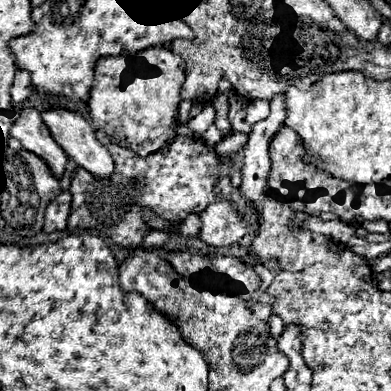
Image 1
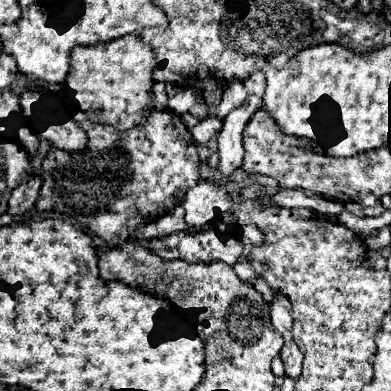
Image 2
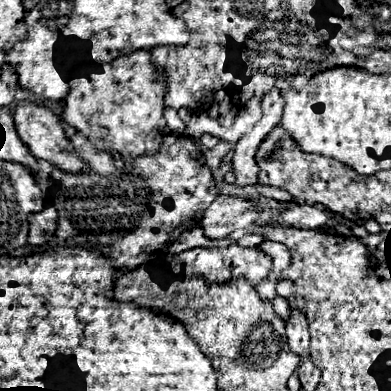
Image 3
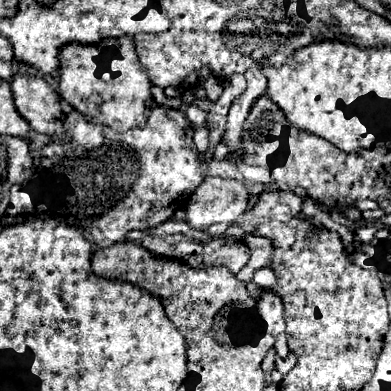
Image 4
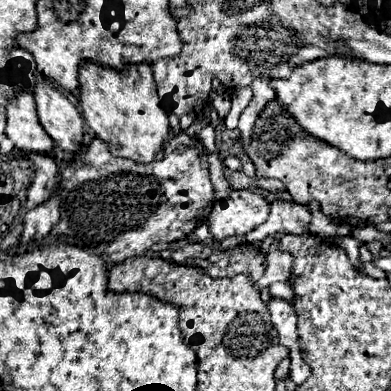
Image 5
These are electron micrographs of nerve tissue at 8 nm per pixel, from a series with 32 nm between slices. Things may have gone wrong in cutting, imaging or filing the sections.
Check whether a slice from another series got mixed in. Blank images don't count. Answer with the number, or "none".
none

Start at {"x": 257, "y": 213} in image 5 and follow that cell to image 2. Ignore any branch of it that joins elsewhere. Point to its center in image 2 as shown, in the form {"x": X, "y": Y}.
{"x": 202, "y": 205}

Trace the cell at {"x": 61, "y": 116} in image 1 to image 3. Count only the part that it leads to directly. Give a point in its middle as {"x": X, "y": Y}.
{"x": 40, "y": 132}

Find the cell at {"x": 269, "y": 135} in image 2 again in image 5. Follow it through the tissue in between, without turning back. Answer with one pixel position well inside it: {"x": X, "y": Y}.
{"x": 350, "y": 192}

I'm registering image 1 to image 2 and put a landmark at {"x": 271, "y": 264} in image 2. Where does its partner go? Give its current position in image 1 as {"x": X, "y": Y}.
{"x": 287, "y": 295}

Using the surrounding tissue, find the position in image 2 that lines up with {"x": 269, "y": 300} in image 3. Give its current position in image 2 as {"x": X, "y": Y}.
{"x": 247, "y": 275}

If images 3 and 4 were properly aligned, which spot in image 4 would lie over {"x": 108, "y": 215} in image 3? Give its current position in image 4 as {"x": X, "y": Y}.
{"x": 89, "y": 190}

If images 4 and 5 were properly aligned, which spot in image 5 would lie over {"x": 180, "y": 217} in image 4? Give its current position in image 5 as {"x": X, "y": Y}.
{"x": 200, "y": 232}

